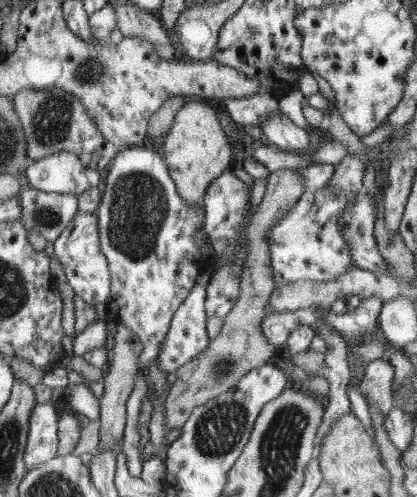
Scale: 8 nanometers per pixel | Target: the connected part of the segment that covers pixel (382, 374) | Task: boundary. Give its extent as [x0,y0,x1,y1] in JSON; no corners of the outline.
[358,358,395,419]

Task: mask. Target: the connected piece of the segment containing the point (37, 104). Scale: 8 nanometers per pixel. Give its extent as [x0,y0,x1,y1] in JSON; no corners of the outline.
[12,87,118,172]

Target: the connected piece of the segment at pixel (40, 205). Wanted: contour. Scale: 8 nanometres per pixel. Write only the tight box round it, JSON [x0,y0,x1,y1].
[18,186,78,242]

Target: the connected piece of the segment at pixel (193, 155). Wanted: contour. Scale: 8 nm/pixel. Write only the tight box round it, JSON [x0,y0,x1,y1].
[164,101,232,204]

